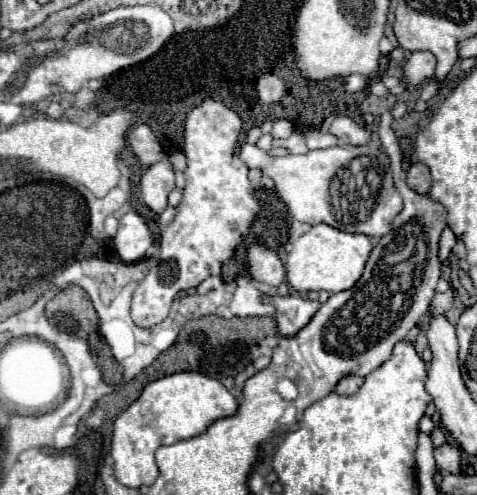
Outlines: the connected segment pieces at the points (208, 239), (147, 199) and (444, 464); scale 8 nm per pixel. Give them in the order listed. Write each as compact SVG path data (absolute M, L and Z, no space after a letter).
M206 97L188 113L184 121L186 187L172 223L162 229L160 257L132 295L132 321L138 327L150 329L162 323L180 291L198 287L210 275L220 275L222 263L232 257L260 211L260 203L254 199L254 189L248 181L248 167L236 155L240 131L242 119L220 99Z
M168 159L154 163L140 177L140 197L142 201L160 215L166 209L166 197L174 189L174 171Z
M444 445L434 451L434 457L436 457L436 465L438 465L440 473L460 475L460 449Z

